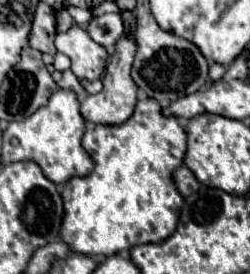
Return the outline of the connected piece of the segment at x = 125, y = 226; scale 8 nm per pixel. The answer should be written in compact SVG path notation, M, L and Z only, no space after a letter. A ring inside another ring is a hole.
M153 99L139 101L133 117L123 125L95 125L89 127L81 139L83 149L91 155L95 167L89 177L73 177L63 187L63 221L59 235L69 245L71 253L87 253L87 255L115 255L133 245L147 245L165 241L169 233L177 227L179 209L183 197L173 185L173 171L183 163L183 155L187 149L185 129L179 125L177 117L163 117L161 107Z

